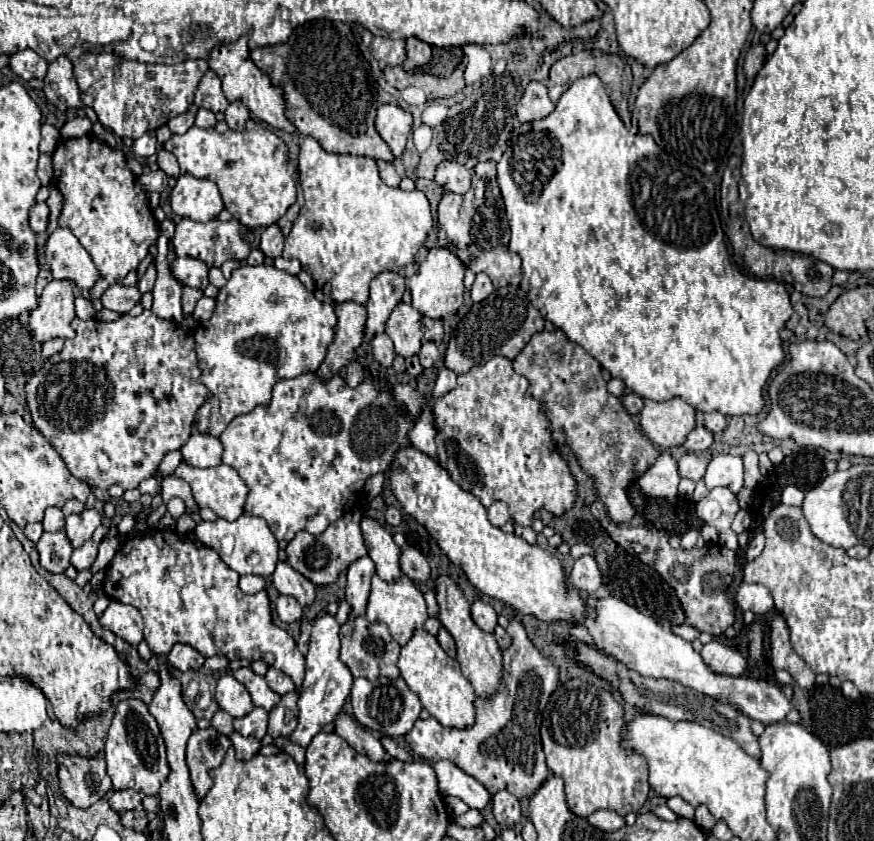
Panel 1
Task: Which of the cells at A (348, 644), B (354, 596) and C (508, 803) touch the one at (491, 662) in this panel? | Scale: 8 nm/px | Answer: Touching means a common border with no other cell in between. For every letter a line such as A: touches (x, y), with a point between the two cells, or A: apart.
A: apart
B: apart
C: apart

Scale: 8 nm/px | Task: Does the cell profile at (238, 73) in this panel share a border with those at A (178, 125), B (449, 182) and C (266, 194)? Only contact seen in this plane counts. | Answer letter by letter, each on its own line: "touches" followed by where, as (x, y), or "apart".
A: apart
B: apart
C: touches (262, 122)

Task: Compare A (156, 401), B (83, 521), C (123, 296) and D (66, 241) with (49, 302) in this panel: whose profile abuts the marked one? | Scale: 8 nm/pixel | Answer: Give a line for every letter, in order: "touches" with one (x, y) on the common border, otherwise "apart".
A: touches (72, 328)
B: apart
C: apart
D: touches (64, 279)

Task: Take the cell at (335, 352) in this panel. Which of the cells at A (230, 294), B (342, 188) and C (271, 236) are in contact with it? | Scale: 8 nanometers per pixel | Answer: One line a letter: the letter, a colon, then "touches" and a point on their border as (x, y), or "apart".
A: touches (333, 331)
B: touches (342, 301)
C: apart

